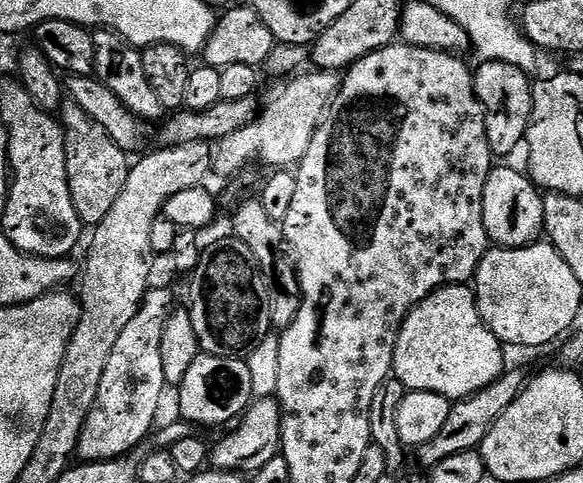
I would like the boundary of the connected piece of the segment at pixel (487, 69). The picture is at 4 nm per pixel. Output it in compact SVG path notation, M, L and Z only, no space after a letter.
M485 61L474 69L475 93L487 115L487 137L492 157L511 156L524 147L533 114L533 80L517 66Z

